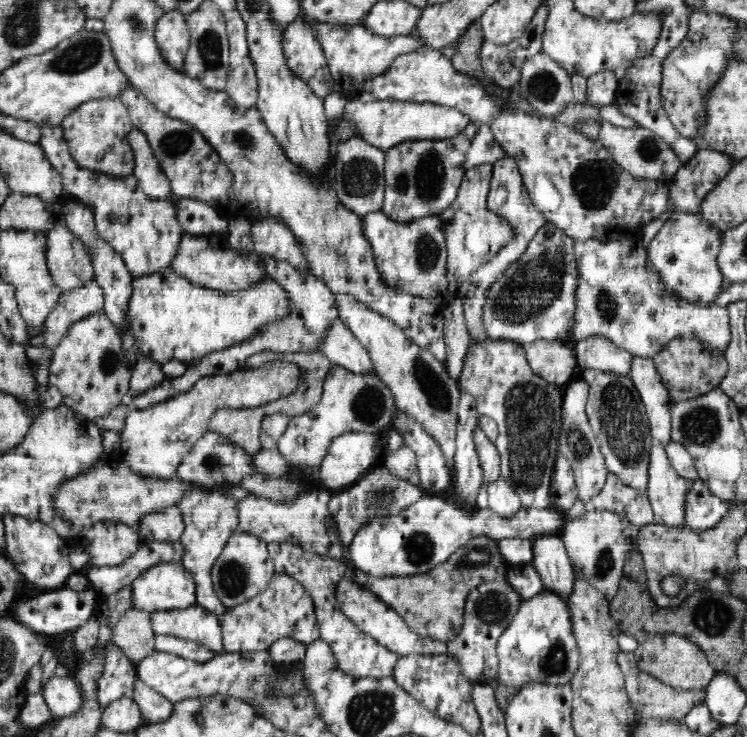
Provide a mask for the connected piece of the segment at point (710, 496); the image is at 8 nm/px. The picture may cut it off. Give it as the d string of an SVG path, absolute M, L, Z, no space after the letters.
M700 478L690 484L685 496L685 526L703 531L715 524L727 513L727 501L716 496Z

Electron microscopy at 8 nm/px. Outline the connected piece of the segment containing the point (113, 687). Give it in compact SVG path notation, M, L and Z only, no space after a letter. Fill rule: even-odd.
M113 640L105 646L103 654L104 672L99 678L102 709L120 697L131 697L137 676L136 664Z

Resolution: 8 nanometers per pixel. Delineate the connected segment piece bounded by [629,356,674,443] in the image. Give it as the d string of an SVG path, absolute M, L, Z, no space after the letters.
M634 356L629 375L644 403L650 431L655 441L670 442L671 407L674 405L674 401L671 399L661 376L656 371L653 361Z

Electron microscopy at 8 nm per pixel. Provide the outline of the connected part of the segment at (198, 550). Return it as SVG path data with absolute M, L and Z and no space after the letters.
M190 488L174 504L182 513L185 524L185 529L179 540L183 548L181 562L183 568L186 568L186 571L190 572L194 579L197 604L210 611L212 615L216 615L220 621L224 619L228 607L218 599L217 592L214 591L211 571L230 536L238 531L237 502L216 491L200 491Z

